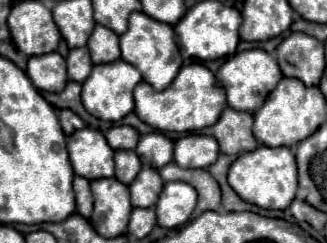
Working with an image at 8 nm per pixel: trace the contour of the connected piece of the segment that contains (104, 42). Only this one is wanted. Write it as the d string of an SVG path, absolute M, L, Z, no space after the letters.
M96 26L92 36L88 38L88 50L94 64L114 62L120 58L120 46L118 46L118 34L108 30L106 26Z

